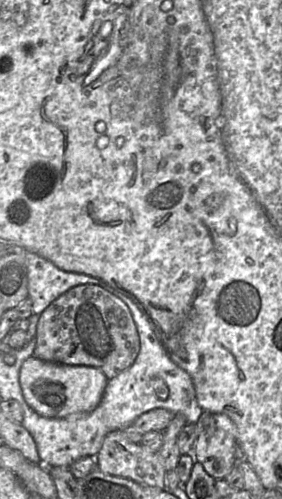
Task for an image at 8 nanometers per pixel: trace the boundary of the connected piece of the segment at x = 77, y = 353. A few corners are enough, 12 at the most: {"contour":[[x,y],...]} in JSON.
{"contour":[[78,285],[39,316],[33,357],[108,379],[140,350],[128,307]]}

